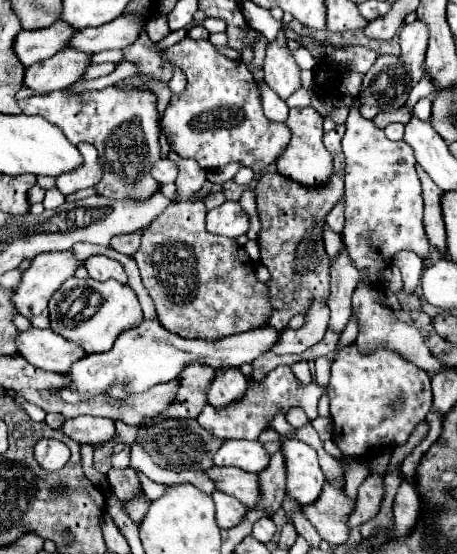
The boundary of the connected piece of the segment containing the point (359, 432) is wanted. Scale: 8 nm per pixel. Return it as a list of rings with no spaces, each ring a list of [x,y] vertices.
[[[344,347],[340,357],[332,363],[332,377],[328,385],[330,395],[330,417],[334,421],[334,443],[342,449],[348,457],[372,457],[382,449],[404,445],[414,431],[414,427],[424,421],[432,407],[432,389],[430,377],[426,371],[418,369],[416,365],[396,357],[396,353],[370,353],[368,357],[356,353],[356,347]]]

